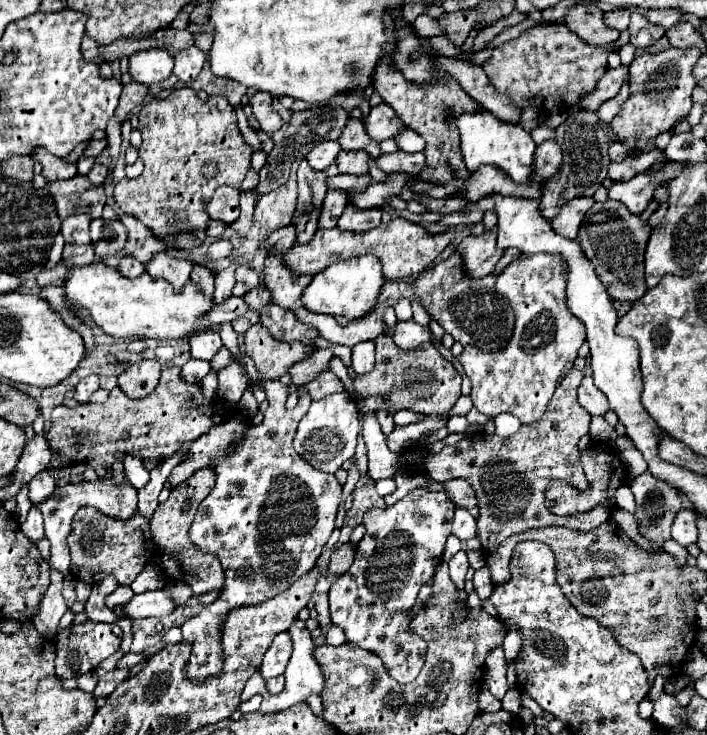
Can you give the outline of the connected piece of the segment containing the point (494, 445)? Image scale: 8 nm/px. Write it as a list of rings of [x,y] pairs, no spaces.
[[[573,368],[557,386],[543,418],[531,426],[521,426],[511,438],[501,438],[497,434],[487,436],[479,432],[459,440],[453,446],[445,446],[435,456],[427,456],[417,448],[405,452],[407,462],[417,464],[431,480],[443,483],[456,477],[465,478],[473,486],[479,502],[477,538],[487,556],[491,556],[507,536],[521,534],[531,528],[565,526],[571,530],[589,532],[609,520],[605,506],[595,506],[589,512],[579,512],[573,516],[557,516],[545,506],[545,490],[553,480],[569,482],[577,490],[587,488],[577,442],[583,434],[587,434],[591,416],[577,402],[577,386],[581,384],[581,378],[583,372]]]

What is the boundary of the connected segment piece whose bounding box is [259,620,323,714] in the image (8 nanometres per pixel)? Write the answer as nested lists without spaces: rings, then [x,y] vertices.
[[[295,620],[289,628],[293,640],[293,654],[285,668],[285,690],[279,696],[265,694],[259,712],[279,712],[293,702],[305,702],[311,694],[323,692],[323,672],[313,656],[313,640],[305,628],[305,622]]]

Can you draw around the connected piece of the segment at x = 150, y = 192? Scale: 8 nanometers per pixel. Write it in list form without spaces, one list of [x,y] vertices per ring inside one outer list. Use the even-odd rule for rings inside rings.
[[[179,88],[173,90],[171,96],[163,100],[153,100],[141,108],[139,132],[143,134],[139,158],[143,160],[145,170],[141,176],[133,180],[123,178],[119,184],[115,184],[113,198],[125,214],[141,220],[153,232],[153,236],[163,240],[167,246],[175,250],[195,250],[207,238],[207,222],[209,222],[207,204],[213,192],[219,186],[239,188],[247,170],[251,168],[253,150],[243,142],[239,134],[235,110],[223,96],[209,96],[207,102],[201,102],[193,88]],[[209,162],[215,162],[219,166],[219,172],[211,178],[203,174],[203,166]]]

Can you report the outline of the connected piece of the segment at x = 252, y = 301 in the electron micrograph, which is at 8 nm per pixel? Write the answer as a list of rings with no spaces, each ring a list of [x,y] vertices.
[[[257,286],[257,288],[249,290],[249,292],[243,296],[243,300],[245,300],[247,308],[251,308],[251,310],[259,312],[265,304],[269,304],[269,302],[271,302],[271,296],[269,296],[269,290],[267,290],[265,286]]]

